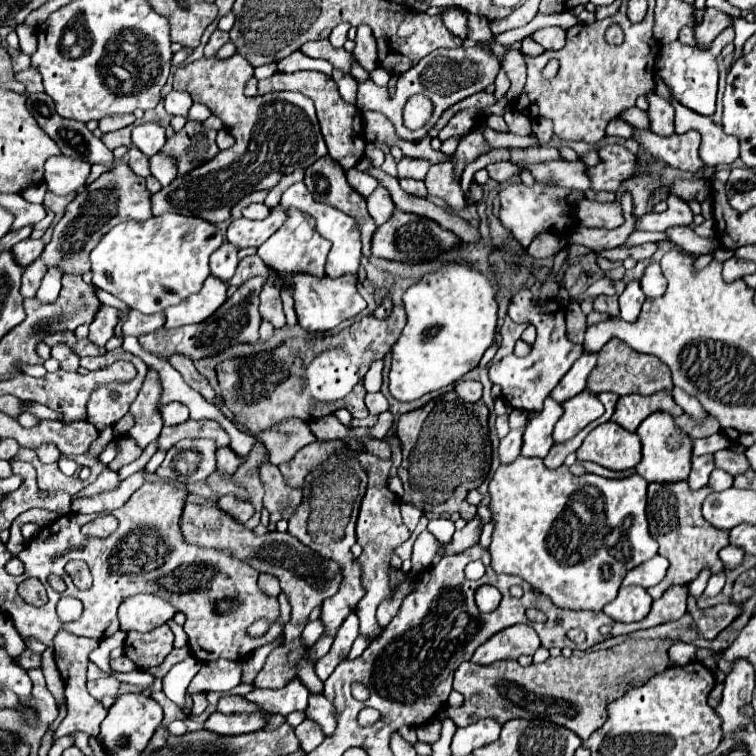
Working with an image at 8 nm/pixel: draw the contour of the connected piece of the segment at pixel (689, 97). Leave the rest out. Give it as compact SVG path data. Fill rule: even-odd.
M733 28L723 30L709 48L697 48L681 44L679 40L665 44L657 56L655 64L655 76L665 82L675 102L687 106L689 110L701 114L701 116L713 116L715 114L715 96L717 96L717 56L721 54L723 46L735 38Z

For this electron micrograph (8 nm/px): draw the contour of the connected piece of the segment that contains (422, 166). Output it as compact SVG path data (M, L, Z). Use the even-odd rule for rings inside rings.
M403 157L397 164L398 178L415 178L415 180L419 178L419 180L423 180L429 168L431 168L431 164L427 160Z

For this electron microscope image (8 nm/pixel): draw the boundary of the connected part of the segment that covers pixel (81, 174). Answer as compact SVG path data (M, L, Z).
M57 154L47 158L45 162L45 184L53 194L65 196L81 190L89 172L91 172L89 162Z

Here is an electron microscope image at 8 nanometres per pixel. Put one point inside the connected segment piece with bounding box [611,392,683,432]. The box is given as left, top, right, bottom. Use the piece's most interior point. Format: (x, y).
(631, 410)

